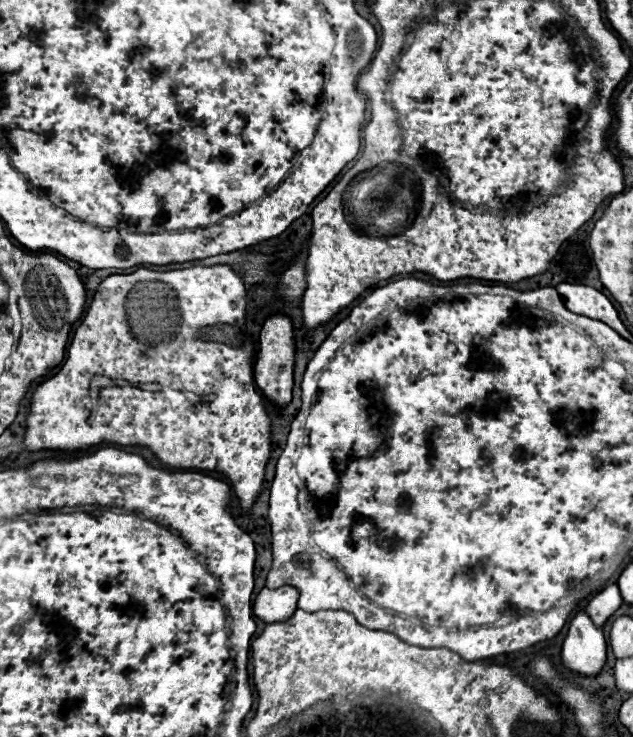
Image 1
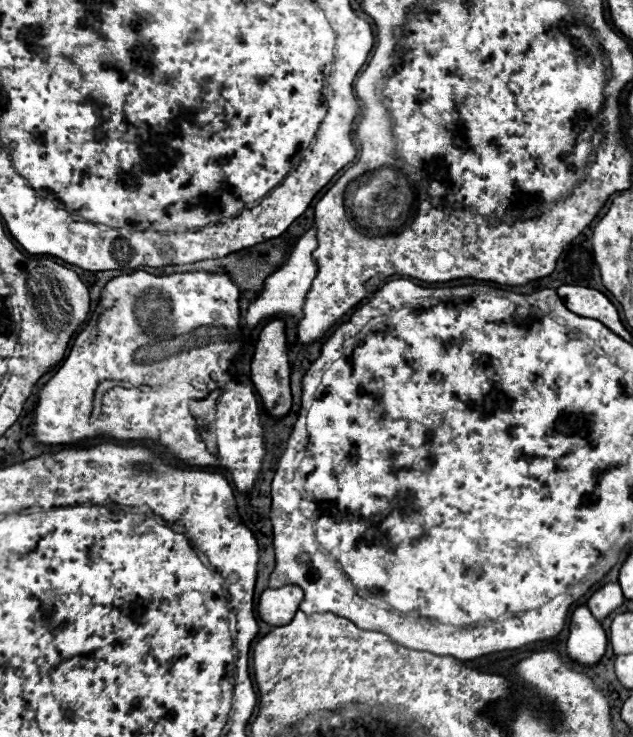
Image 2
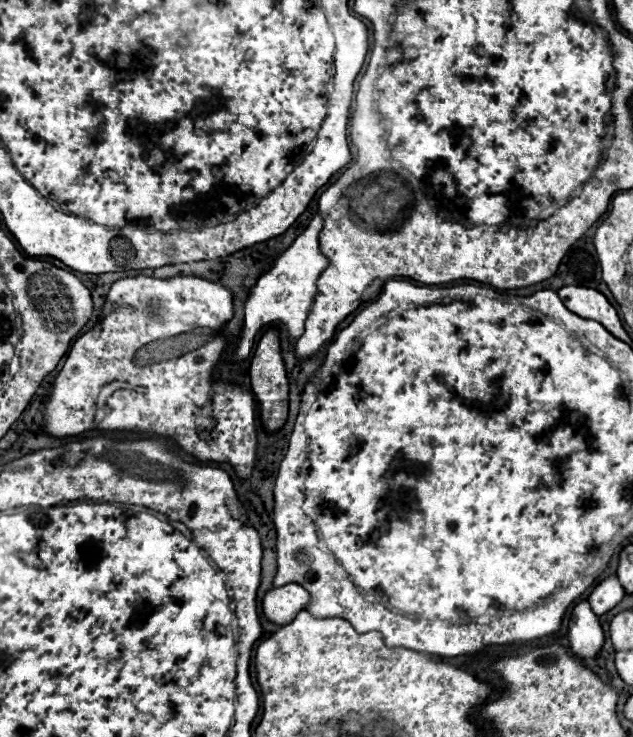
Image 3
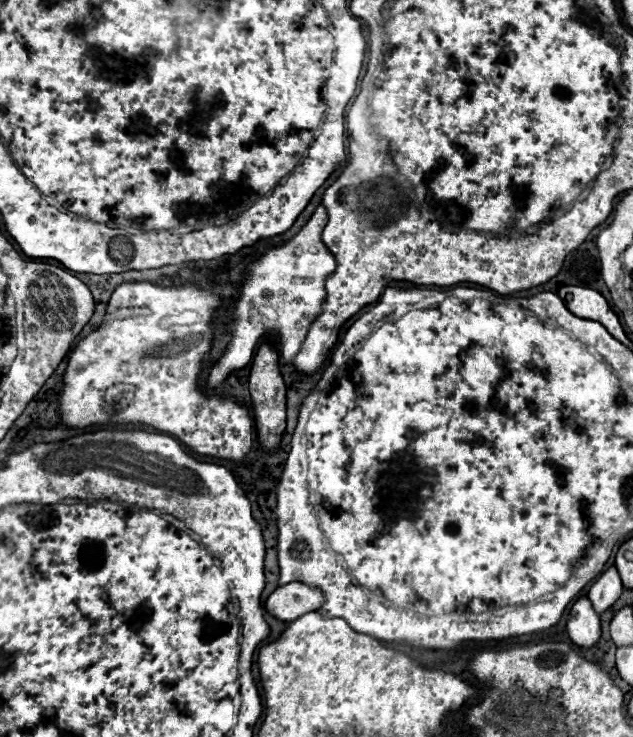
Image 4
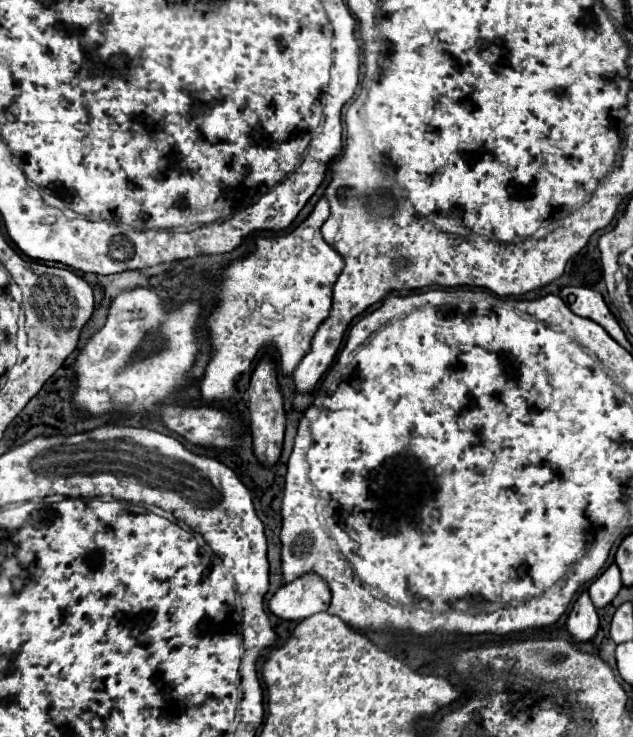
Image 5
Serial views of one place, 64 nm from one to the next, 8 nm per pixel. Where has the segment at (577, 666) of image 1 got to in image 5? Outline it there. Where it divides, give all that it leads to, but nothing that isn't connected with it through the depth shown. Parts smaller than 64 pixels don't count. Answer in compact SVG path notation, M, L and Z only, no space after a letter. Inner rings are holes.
M584 590L568 614L568 632L578 642L592 640L598 630L598 614L588 592Z

